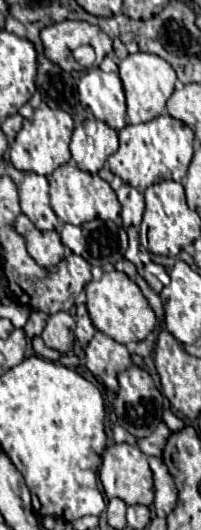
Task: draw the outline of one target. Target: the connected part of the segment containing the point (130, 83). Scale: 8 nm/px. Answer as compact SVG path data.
M138 52L138 54L130 54L128 58L124 58L118 68L120 79L124 84L124 92L126 92L128 124L140 124L140 122L148 122L160 116L176 84L176 72L172 70L172 66L160 56Z

